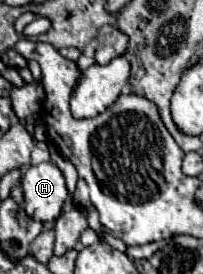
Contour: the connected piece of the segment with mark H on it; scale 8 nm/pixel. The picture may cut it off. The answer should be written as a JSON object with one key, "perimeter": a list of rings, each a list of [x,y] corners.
{"perimeter":[[[39,163],[25,169],[21,177],[23,211],[41,223],[51,223],[61,215],[67,199],[65,177],[53,163]]]}

